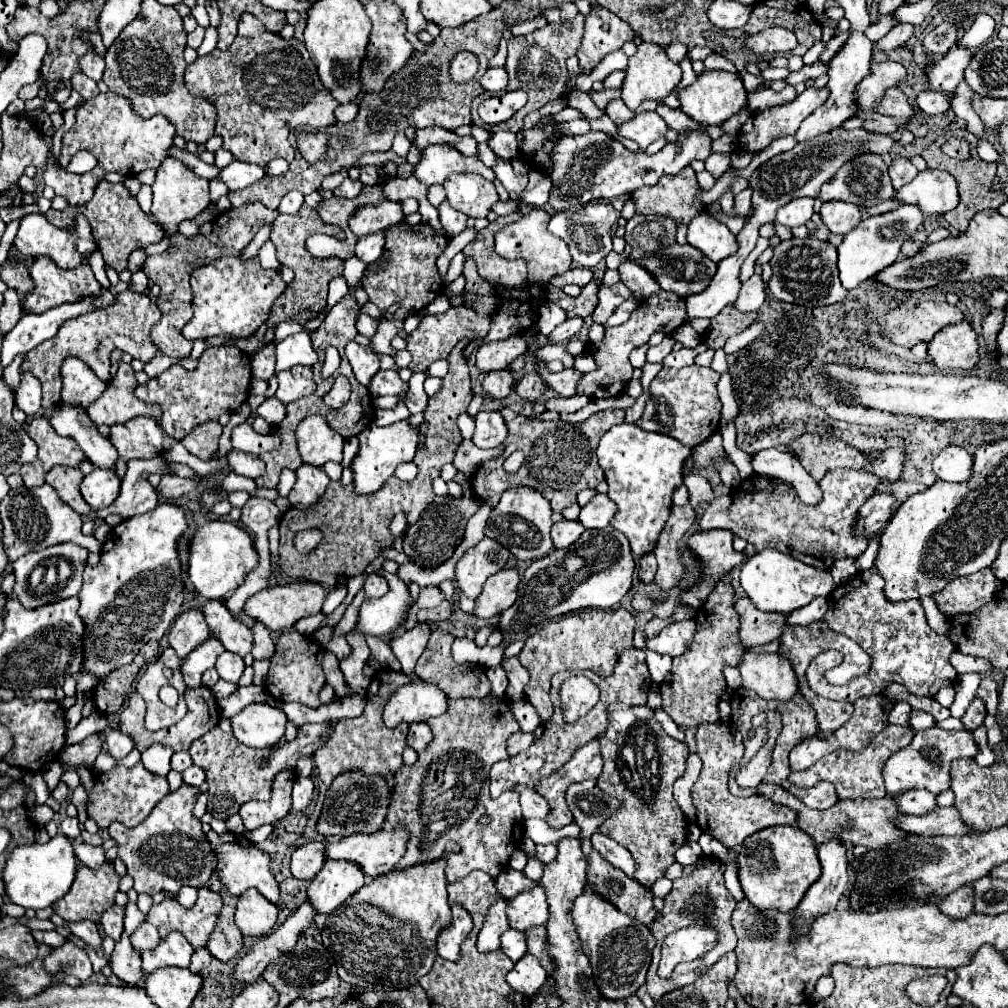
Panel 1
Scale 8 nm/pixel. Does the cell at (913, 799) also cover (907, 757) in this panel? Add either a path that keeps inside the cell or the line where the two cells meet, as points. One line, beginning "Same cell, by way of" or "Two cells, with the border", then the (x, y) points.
Two cells, with the border (891, 797), (897, 796), (899, 793), (907, 792), (911, 789), (924, 789), (936, 795)

